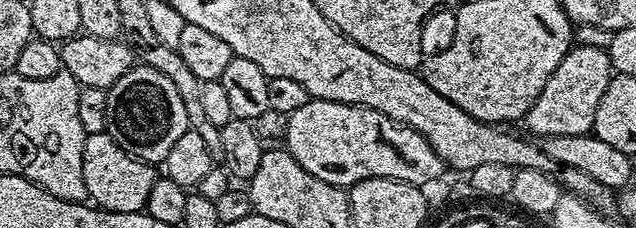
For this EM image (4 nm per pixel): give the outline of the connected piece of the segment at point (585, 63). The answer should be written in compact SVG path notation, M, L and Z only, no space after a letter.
M574 44L566 57L559 63L559 67L555 67L555 71L551 71L551 79L547 79L547 87L543 87L543 91L539 91L535 103L523 118L524 124L529 124L530 131L534 133L532 136L537 139L554 137L555 135L574 137L584 133L592 134L595 111L599 111L599 99L603 99L603 91L607 90L608 81L613 75L611 59L606 50Z

